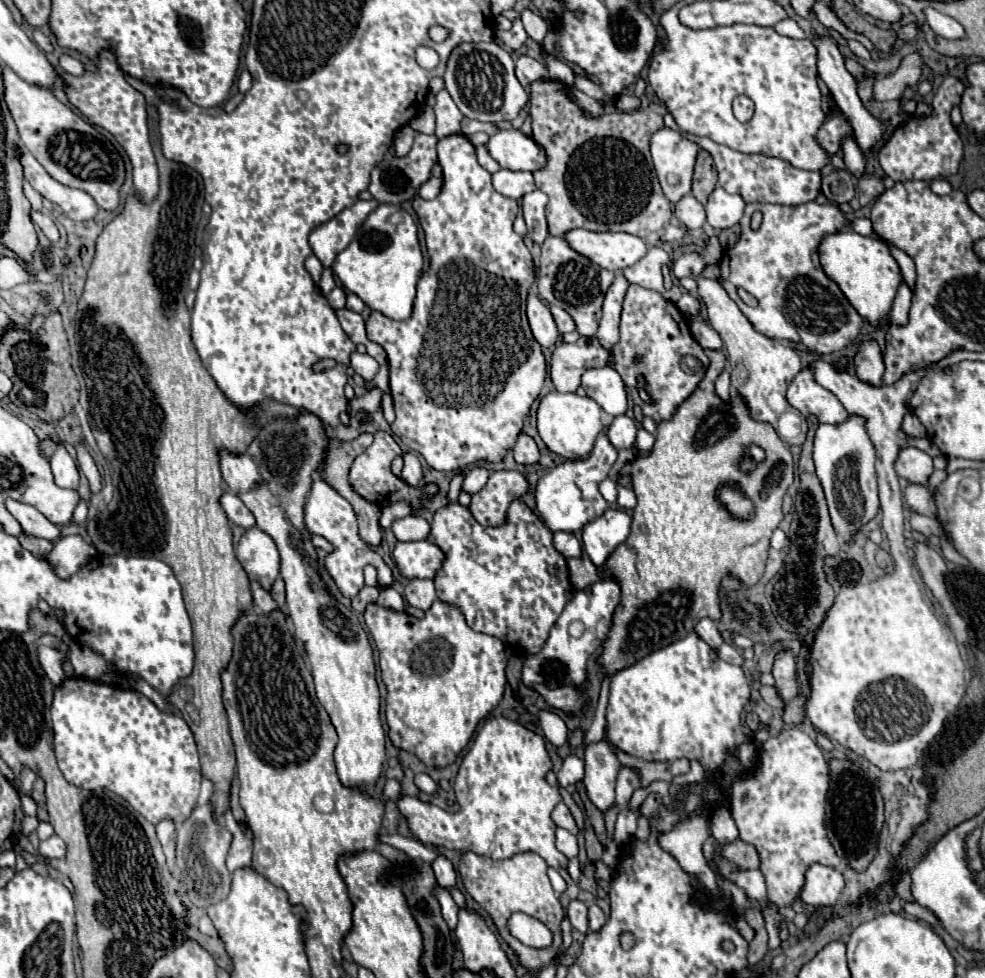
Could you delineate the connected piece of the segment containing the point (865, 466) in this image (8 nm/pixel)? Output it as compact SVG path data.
M848 415L846 421L828 425L822 423L814 435L814 465L816 475L826 493L832 525L838 531L840 541L848 541L854 531L868 523L878 503L878 475L876 475L876 447L866 431L866 421L860 415Z

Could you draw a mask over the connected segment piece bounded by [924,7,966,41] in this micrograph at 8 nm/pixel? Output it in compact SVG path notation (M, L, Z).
M930 7L924 9L924 15L926 15L926 25L934 31L934 35L950 39L950 41L966 37L964 27L956 19L948 17L948 15L944 15L944 13L936 11L936 9L930 9Z

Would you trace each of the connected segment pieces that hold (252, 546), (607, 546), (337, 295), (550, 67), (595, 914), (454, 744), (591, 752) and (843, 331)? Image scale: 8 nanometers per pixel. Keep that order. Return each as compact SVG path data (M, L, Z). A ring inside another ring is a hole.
M254 525L242 535L236 547L236 557L250 579L252 577L258 579L264 589L272 587L272 583L278 577L280 559L278 559L278 549L270 535L266 535L262 529Z
M608 507L598 519L584 525L582 543L588 557L602 567L606 557L626 541L630 533L630 515L620 507Z
M334 287L332 289L332 293L328 295L328 301L330 301L330 305L332 307L344 307L346 305L346 291L342 289L342 287Z
M542 49L542 55L544 55L544 61L546 61L546 67L550 79L562 81L562 83L566 83L568 86L574 84L575 75L566 61L558 59L558 57L552 55L552 53L546 53L544 49Z
M596 903L590 905L590 909L588 909L588 921L590 921L590 931L598 931L606 921L602 909Z
M434 601L422 619L370 603L364 621L380 651L380 671L388 691L384 713L392 745L416 755L426 767L454 763L478 721L504 695L508 659L502 641L472 631L464 615L442 601Z
M606 739L586 745L584 763L586 763L584 785L588 797L600 811L606 811L614 803L614 785L622 765Z
M814 201L802 205L748 203L742 219L740 225L744 233L738 243L722 255L718 281L754 329L770 339L800 341L818 355L840 351L852 343L860 335L864 321L836 283L824 275L818 261L820 241L848 225L842 211L836 205L818 205ZM754 211L766 213L758 231L750 227ZM738 287L756 299L756 307L744 305L738 297Z

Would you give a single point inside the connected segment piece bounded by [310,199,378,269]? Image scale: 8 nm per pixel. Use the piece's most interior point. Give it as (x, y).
(327, 240)

